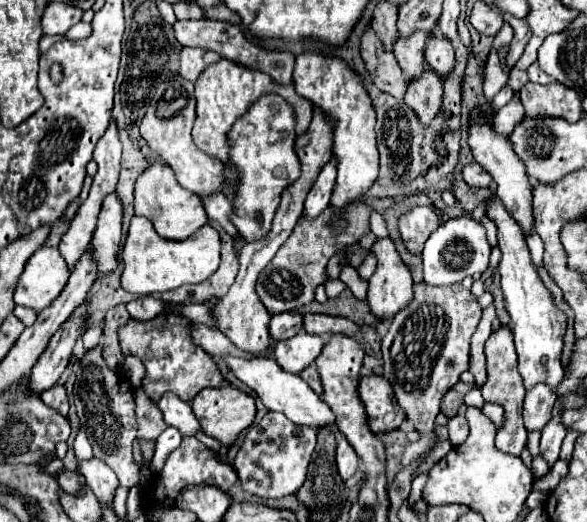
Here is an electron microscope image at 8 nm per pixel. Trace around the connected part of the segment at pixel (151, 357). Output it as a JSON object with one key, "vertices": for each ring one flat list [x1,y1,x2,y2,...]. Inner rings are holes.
{"vertices":[[165,304,165,310,149,320,141,322,131,318,127,324,119,328,119,344,125,356,137,356,145,364,143,390,153,402,167,392,177,394,183,402,191,402,195,394,203,388,217,388,223,382,221,370,215,360,199,348,191,338,191,320,177,312,179,304]]}

